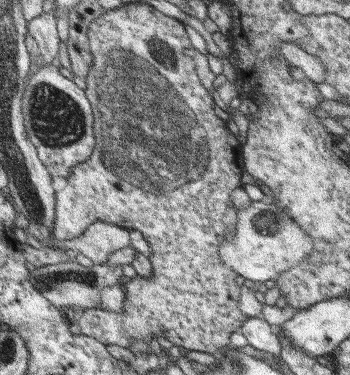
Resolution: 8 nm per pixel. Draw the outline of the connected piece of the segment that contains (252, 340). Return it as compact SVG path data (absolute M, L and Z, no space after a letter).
M263 317L248 318L239 332L247 338L248 349L260 354L281 355L283 345L278 328Z

